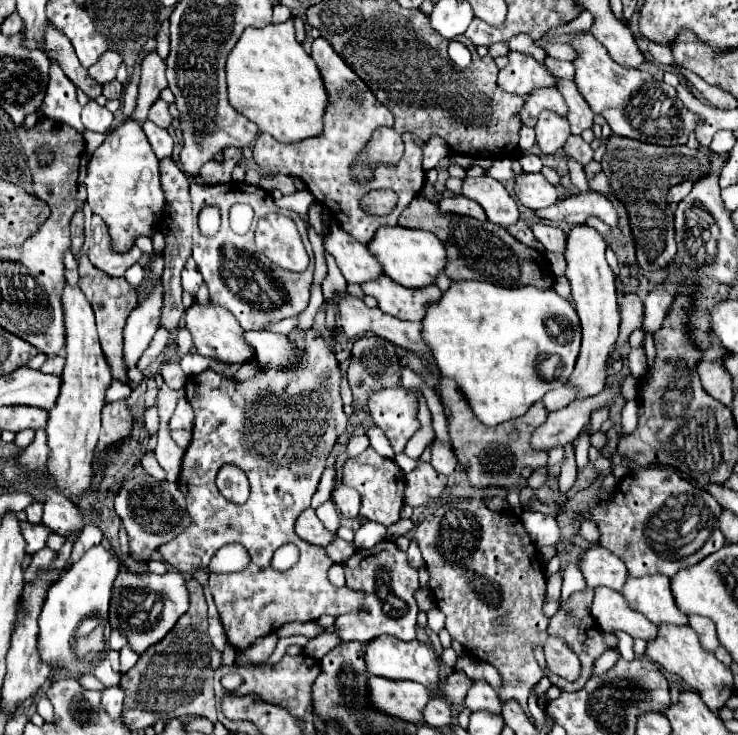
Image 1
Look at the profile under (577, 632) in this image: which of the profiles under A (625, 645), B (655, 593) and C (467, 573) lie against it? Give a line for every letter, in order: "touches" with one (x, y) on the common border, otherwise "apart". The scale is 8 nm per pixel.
A: touches (616, 640)
B: apart
C: touches (580, 668)

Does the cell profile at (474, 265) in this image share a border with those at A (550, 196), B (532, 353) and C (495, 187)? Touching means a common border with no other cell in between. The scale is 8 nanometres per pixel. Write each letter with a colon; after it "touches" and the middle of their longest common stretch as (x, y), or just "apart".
A: apart
B: touches (502, 285)
C: touches (496, 224)

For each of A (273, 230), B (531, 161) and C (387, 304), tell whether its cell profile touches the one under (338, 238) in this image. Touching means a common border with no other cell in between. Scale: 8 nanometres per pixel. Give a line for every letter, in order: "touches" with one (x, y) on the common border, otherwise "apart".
A: apart
B: apart
C: touches (371, 279)

